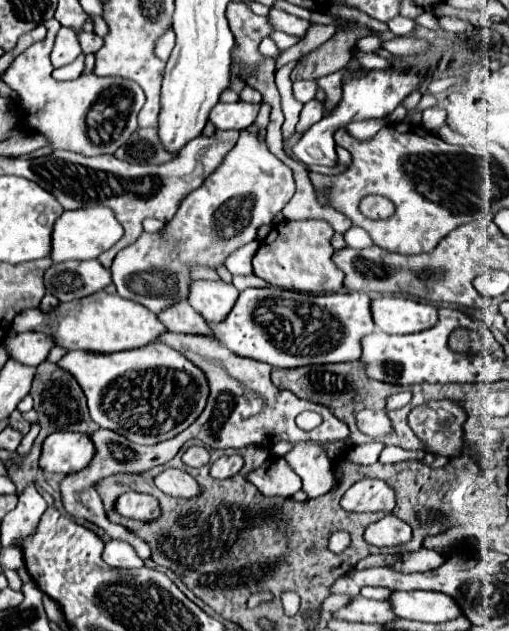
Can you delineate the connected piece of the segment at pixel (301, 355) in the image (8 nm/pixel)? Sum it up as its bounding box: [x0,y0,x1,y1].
[213,287,373,367]

